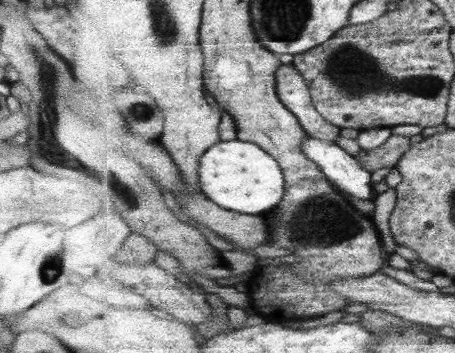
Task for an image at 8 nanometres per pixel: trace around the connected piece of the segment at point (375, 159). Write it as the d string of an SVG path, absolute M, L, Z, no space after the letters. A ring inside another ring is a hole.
M393 135L383 147L372 150L362 148L356 158L371 173L387 169L387 167L395 168L401 163L403 156L414 146L410 138Z

